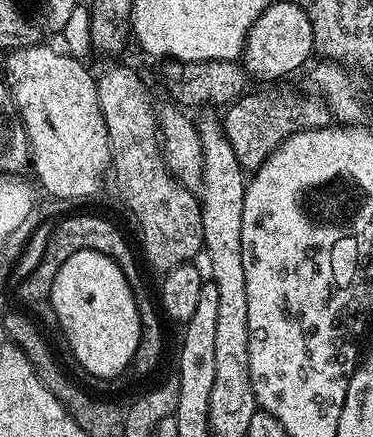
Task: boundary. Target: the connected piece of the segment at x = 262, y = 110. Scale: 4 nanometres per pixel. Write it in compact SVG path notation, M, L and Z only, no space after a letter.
M245 94L236 97L226 107L227 115L222 115L221 125L229 144L233 144L237 160L247 172L258 170L259 165L290 134L296 134L298 130L316 130L332 121L332 111L326 101L318 97L302 98L299 94Z

